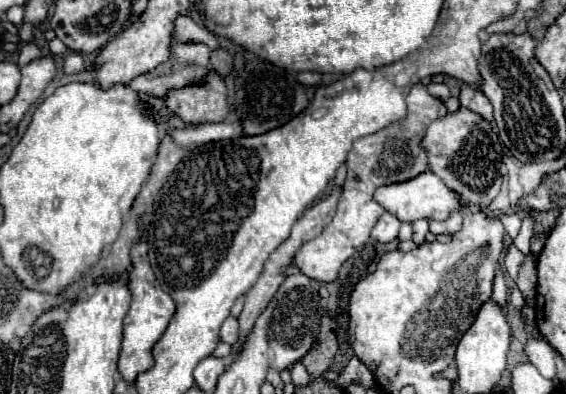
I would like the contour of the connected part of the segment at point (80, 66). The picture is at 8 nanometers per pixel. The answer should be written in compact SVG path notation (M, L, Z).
M70 52L63 59L63 70L65 73L73 74L86 69L86 64L80 53Z

